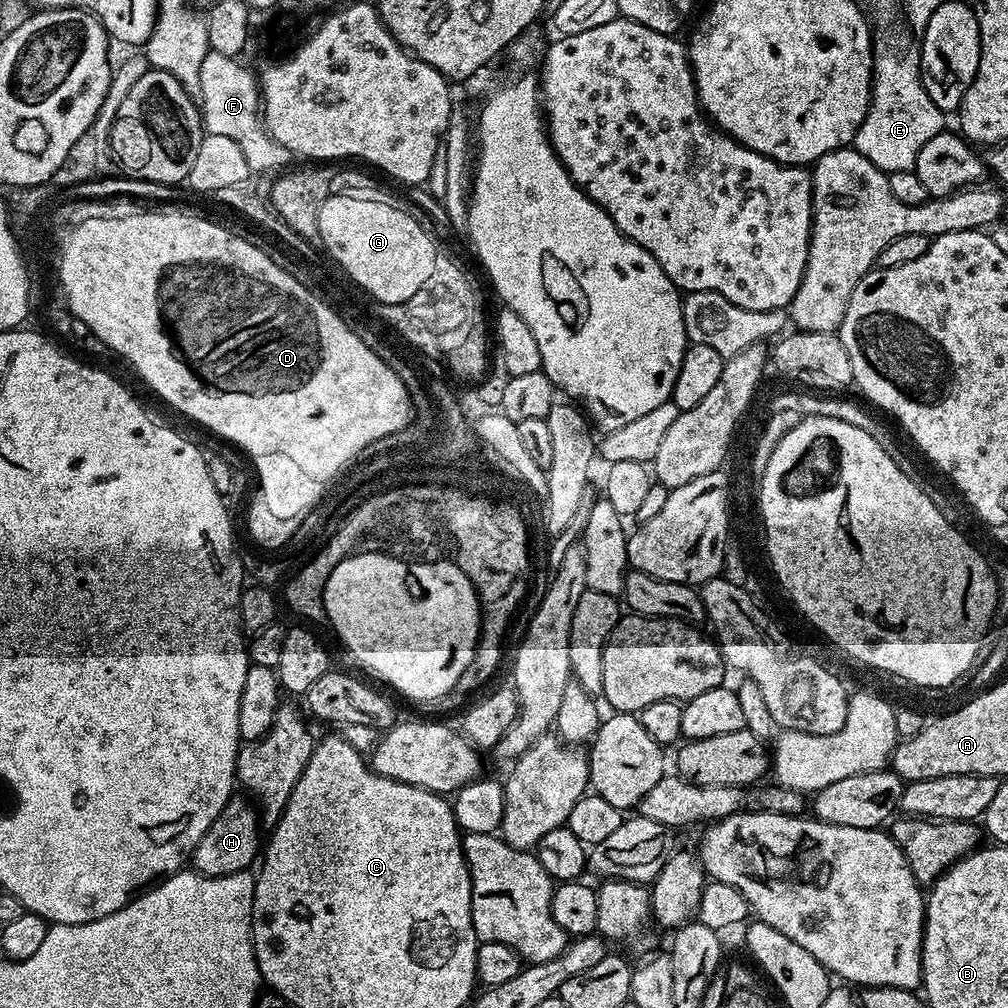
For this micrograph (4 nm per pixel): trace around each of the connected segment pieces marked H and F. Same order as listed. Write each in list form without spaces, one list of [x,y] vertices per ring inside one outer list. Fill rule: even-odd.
[[[232,795],[218,818],[214,818],[214,822],[208,827],[206,834],[202,834],[202,838],[196,843],[196,849],[190,857],[191,867],[203,876],[225,876],[249,871],[262,852],[260,832],[262,833],[260,813],[255,803],[247,795]]]
[[[209,52],[201,68],[200,115],[207,135],[222,134],[222,138],[234,138],[234,142],[238,142],[242,154],[246,154],[249,173],[268,172],[290,160],[290,153],[264,127],[262,93],[257,77],[240,62],[235,56]]]

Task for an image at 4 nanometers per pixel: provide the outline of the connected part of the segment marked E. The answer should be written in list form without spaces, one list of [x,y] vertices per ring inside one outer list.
[[[877,35],[872,41],[872,97],[868,99],[866,118],[854,137],[858,154],[870,158],[885,174],[911,172],[916,166],[918,150],[945,131],[944,120],[946,114],[930,102],[930,94],[922,86],[919,59],[908,60],[907,38]]]

